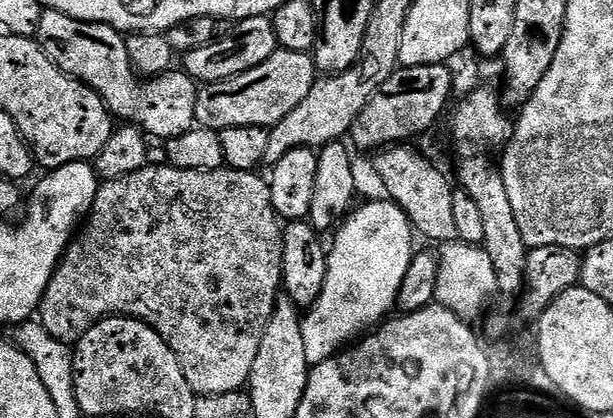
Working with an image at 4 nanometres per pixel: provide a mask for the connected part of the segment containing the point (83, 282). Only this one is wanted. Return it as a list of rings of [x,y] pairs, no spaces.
[[[150,163],[144,168],[135,170],[135,174],[127,174],[118,180],[104,181],[97,189],[97,197],[91,206],[87,219],[79,234],[74,235],[65,255],[58,262],[51,282],[41,299],[39,321],[51,338],[73,346],[91,330],[99,321],[107,316],[131,316],[150,324],[155,331],[171,346],[175,358],[179,358],[179,366],[183,366],[183,378],[196,392],[204,398],[215,394],[240,392],[249,383],[251,366],[255,366],[255,354],[259,354],[259,342],[263,342],[263,330],[267,330],[267,322],[271,322],[271,314],[277,305],[277,297],[282,295],[283,285],[283,221],[278,216],[271,202],[271,190],[268,179],[257,172],[244,172],[234,168],[220,168],[210,172],[199,170],[183,170],[168,163]]]

